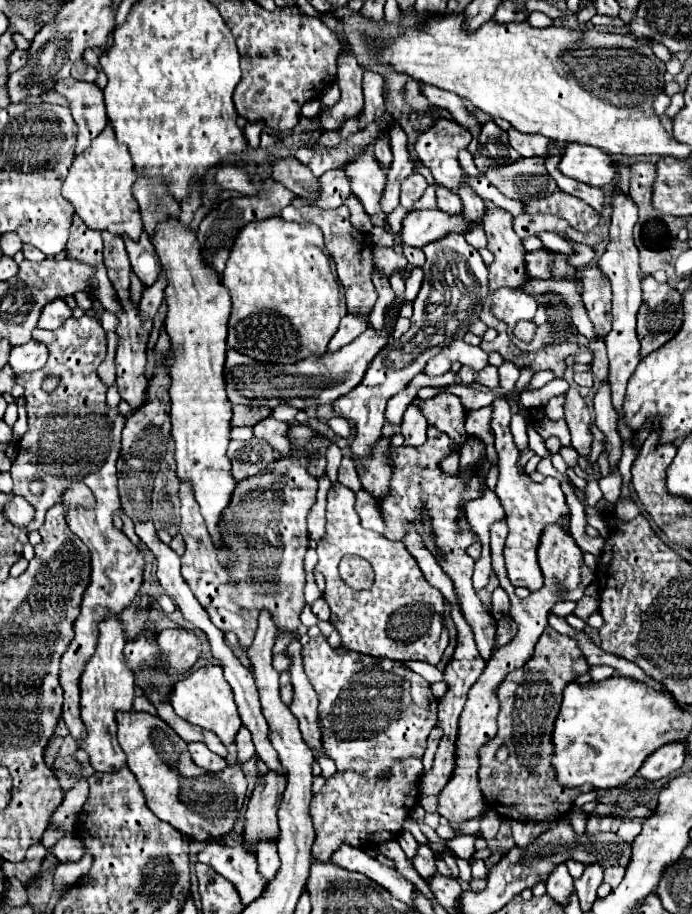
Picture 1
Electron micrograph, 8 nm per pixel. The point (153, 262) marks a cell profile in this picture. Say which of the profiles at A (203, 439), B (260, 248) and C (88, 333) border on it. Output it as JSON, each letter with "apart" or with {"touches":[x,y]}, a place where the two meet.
{"A":{"touches":[157,253]},"B":"apart","C":"apart"}

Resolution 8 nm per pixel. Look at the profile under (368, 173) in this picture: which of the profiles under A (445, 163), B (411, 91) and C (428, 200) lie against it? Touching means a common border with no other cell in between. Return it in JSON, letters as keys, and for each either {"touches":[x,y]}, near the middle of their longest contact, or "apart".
{"A":"apart","B":"apart","C":"apart"}

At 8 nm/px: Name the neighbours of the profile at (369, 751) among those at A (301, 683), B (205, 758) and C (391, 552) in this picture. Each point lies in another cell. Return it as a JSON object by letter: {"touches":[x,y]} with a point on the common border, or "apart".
{"A":{"touches":[316,696]},"B":"apart","C":{"touches":[371,654]}}

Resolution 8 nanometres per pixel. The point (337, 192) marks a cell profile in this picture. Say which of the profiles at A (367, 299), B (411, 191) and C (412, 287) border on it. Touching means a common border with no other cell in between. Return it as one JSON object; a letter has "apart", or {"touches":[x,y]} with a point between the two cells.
{"A":{"touches":[315,206]},"B":"apart","C":"apart"}

